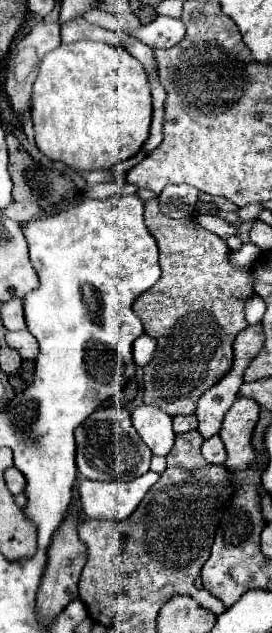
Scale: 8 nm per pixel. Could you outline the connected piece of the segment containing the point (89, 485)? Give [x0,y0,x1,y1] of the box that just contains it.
[79,471,159,521]

